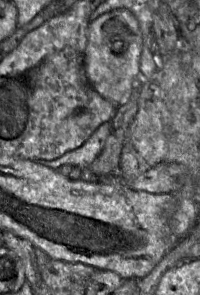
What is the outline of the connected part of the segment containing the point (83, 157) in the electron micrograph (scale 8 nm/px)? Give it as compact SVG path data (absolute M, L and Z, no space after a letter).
M111 121L104 122L94 131L90 138L82 146L65 153L64 155L55 160L33 161L50 167L56 171L58 171L58 169L63 165L75 165L81 168L89 167L90 164L102 151L106 139L109 135L110 129Z

